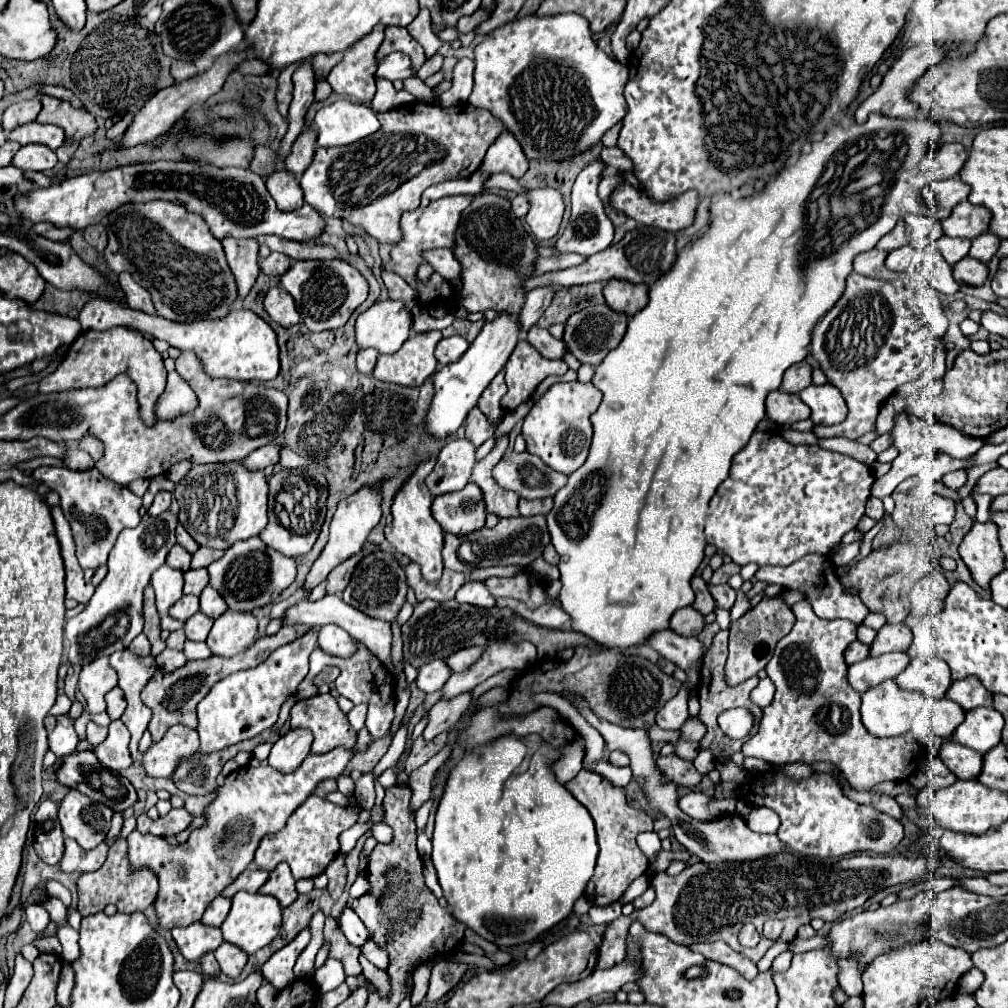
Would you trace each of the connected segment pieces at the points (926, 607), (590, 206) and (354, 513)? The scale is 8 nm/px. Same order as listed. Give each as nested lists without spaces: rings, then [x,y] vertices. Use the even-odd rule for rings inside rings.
[[[940,570],[928,572],[922,580],[918,580],[910,592],[912,616],[936,616],[944,608],[944,598],[950,592],[950,584],[946,582]]]
[[[594,160],[578,174],[574,188],[572,188],[572,216],[570,216],[570,222],[568,222],[564,234],[556,242],[556,248],[560,252],[576,252],[582,256],[590,256],[612,244],[614,226],[612,226],[610,218],[606,216],[604,204],[598,196],[598,184],[602,180],[604,168],[606,168],[606,164],[602,160]]]
[[[360,488],[356,494],[352,494],[350,498],[342,500],[338,504],[338,510],[336,510],[336,514],[332,518],[332,524],[330,524],[330,540],[328,540],[324,552],[320,554],[320,558],[314,562],[312,570],[308,572],[308,578],[304,582],[304,590],[310,592],[320,582],[324,582],[326,576],[338,564],[342,564],[344,560],[348,560],[354,554],[358,554],[364,548],[370,530],[380,522],[380,516],[382,516],[382,512],[380,512],[380,492],[378,492],[378,488]]]

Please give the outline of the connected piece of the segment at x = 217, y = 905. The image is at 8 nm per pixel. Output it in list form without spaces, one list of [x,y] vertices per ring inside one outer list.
[[[216,896],[212,900],[212,904],[208,906],[208,910],[204,912],[202,922],[208,924],[208,926],[220,926],[226,920],[226,916],[228,916],[230,906],[232,906],[232,900],[228,900],[224,896]]]

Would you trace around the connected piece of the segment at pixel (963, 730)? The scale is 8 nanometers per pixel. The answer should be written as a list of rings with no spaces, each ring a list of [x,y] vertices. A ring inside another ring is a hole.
[[[976,708],[966,714],[966,720],[956,728],[950,740],[956,740],[980,754],[992,750],[1000,744],[1000,732],[1004,728],[1004,718],[994,708]]]

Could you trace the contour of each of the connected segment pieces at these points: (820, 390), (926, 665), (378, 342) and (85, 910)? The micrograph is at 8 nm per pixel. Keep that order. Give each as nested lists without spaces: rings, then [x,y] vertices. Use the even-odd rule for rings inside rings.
[[[812,384],[800,392],[800,398],[810,406],[812,410],[810,420],[814,424],[824,424],[824,426],[840,424],[848,414],[840,390],[832,384],[822,384],[822,386]]]
[[[932,656],[932,658],[912,658],[908,668],[898,674],[896,684],[902,690],[916,690],[922,692],[928,698],[940,700],[946,696],[946,690],[950,688],[950,670],[948,666]]]
[[[382,300],[372,304],[366,312],[362,312],[356,320],[356,342],[360,348],[376,348],[380,354],[392,354],[402,348],[412,330],[412,314],[406,310],[402,300]]]
[[[116,838],[110,846],[108,858],[104,866],[96,872],[80,874],[78,882],[78,910],[82,916],[96,914],[104,910],[106,904],[114,904],[121,913],[131,914],[133,912],[142,912],[146,910],[158,894],[158,878],[150,868],[132,868],[128,860],[128,844],[126,838]]]

